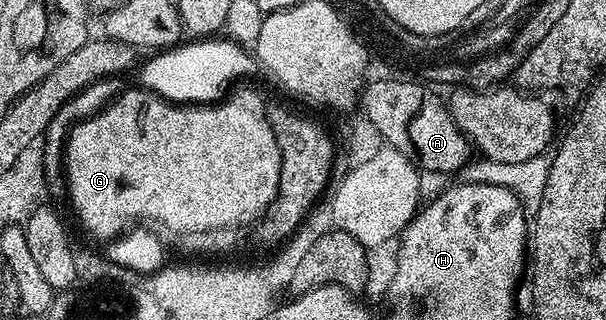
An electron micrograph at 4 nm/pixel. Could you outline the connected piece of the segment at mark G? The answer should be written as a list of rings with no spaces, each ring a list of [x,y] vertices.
[[[248,88],[242,89],[241,92],[235,92],[233,91],[227,98],[221,99],[211,106],[181,106],[179,103],[169,102],[147,90],[141,90],[141,92],[121,91],[115,100],[101,108],[96,115],[75,124],[71,132],[68,133],[68,142],[64,150],[66,193],[68,192],[69,198],[72,199],[72,208],[76,211],[77,218],[84,223],[85,230],[93,232],[103,242],[108,242],[125,230],[139,225],[141,222],[148,222],[144,220],[150,220],[157,225],[162,220],[168,220],[168,224],[172,224],[172,228],[204,228],[204,224],[224,224],[224,220],[236,220],[236,216],[240,216],[240,220],[244,220],[244,216],[252,216],[252,212],[259,212],[263,216],[276,198],[280,181],[278,142],[274,138],[274,130],[270,130],[266,100]]]

